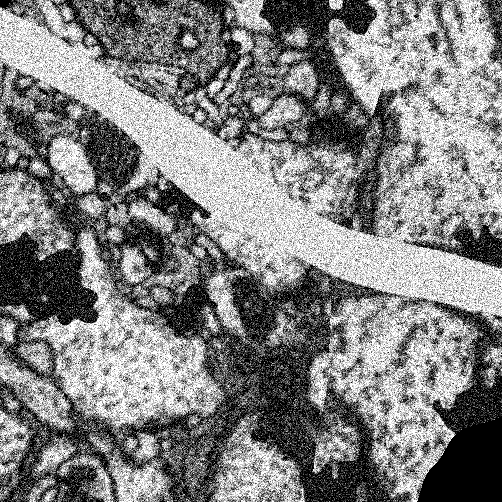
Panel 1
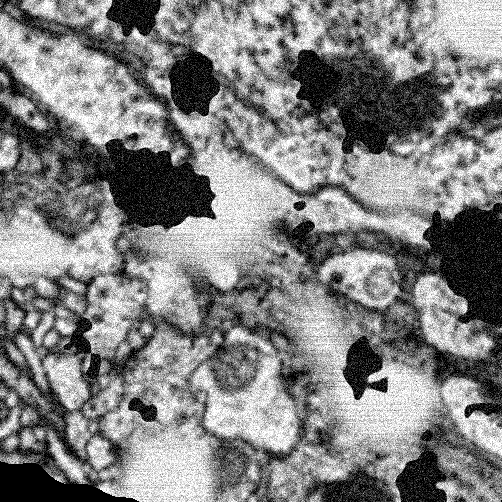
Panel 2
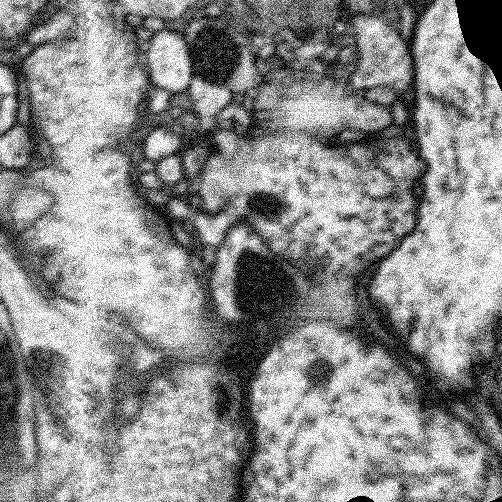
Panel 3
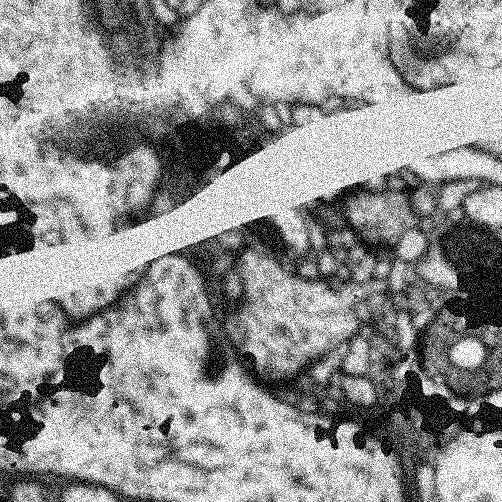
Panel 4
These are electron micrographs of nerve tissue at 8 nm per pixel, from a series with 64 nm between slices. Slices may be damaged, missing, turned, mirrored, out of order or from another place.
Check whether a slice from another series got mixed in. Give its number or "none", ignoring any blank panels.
2

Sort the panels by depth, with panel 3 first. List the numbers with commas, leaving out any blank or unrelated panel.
3, 1, 4

